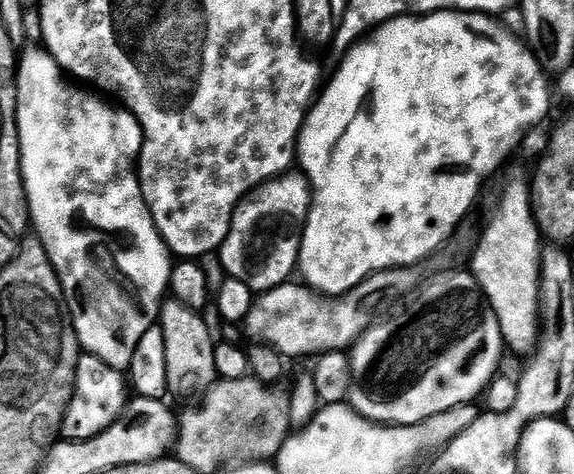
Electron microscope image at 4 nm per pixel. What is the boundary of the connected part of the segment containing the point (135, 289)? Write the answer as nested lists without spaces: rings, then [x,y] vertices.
[[[29,45],[24,48],[26,51],[20,56],[17,73],[21,176],[27,180],[25,192],[31,200],[31,219],[34,224],[43,222],[46,211],[53,224],[46,229],[44,238],[69,239],[66,243],[51,243],[50,240],[45,243],[45,252],[62,272],[77,275],[80,271],[93,270],[93,295],[83,296],[81,307],[69,308],[82,352],[99,357],[99,361],[112,367],[128,369],[143,333],[158,322],[175,262],[141,192],[139,160],[145,134],[132,111],[92,95],[97,94],[92,90],[84,91],[59,66],[56,58],[41,47]]]

